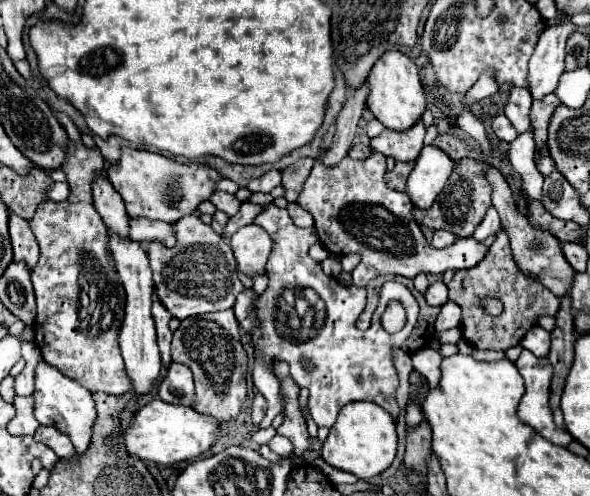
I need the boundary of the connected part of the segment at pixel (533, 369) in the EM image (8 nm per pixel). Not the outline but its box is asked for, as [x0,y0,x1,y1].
[516,349,572,447]

